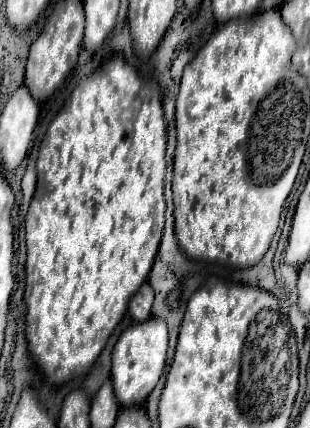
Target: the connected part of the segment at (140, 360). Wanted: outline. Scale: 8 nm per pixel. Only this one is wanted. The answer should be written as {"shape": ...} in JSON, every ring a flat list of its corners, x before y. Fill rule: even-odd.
{"shape":[[149,318,147,322,137,322,129,326,117,340,113,348,113,370,111,382,115,386,115,398,119,406,141,406,147,396,157,386,167,360,169,334,167,324,161,318]]}

